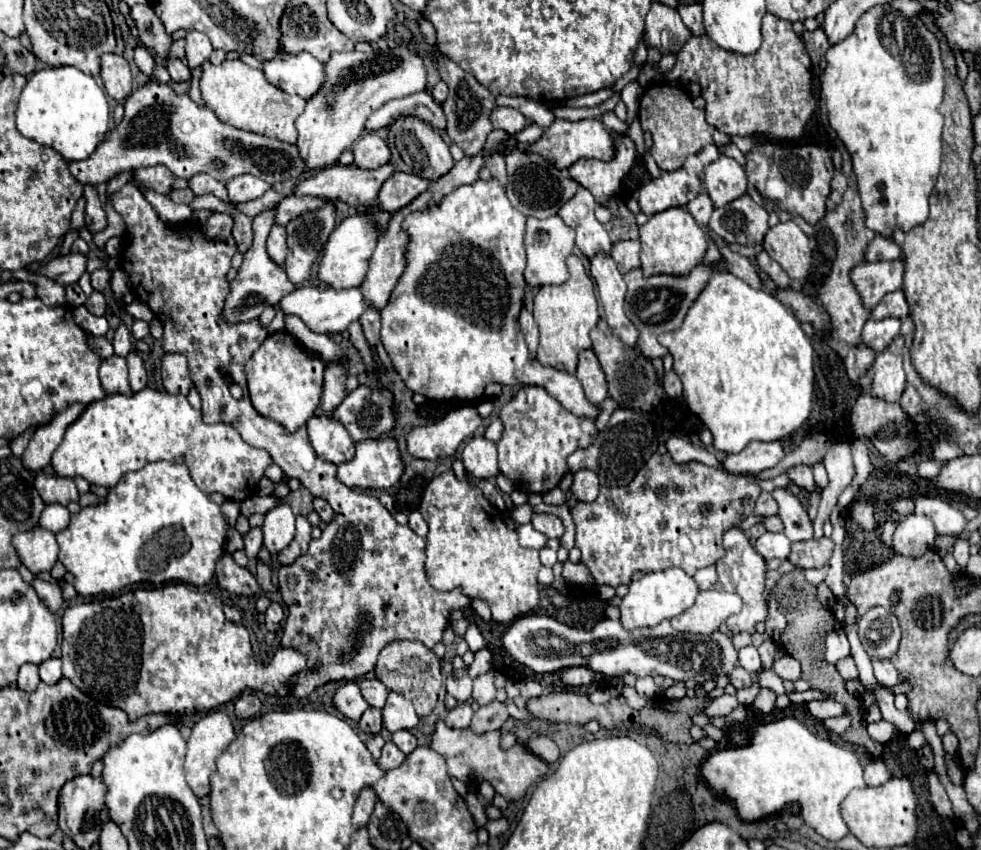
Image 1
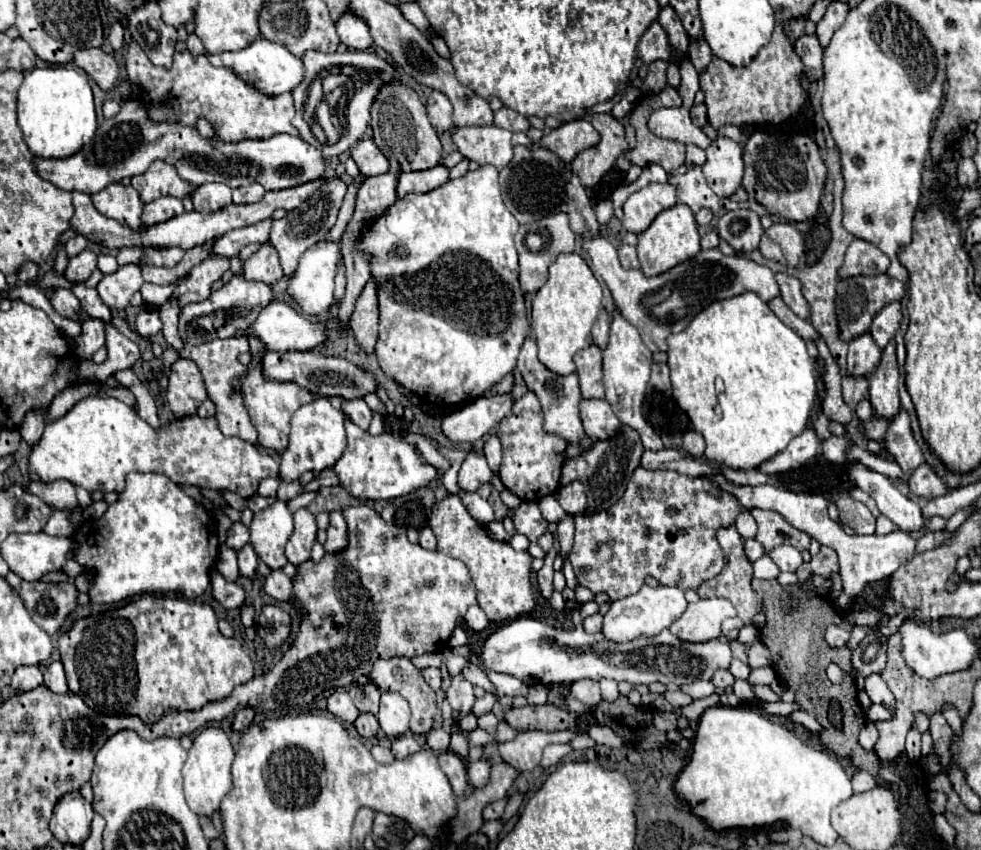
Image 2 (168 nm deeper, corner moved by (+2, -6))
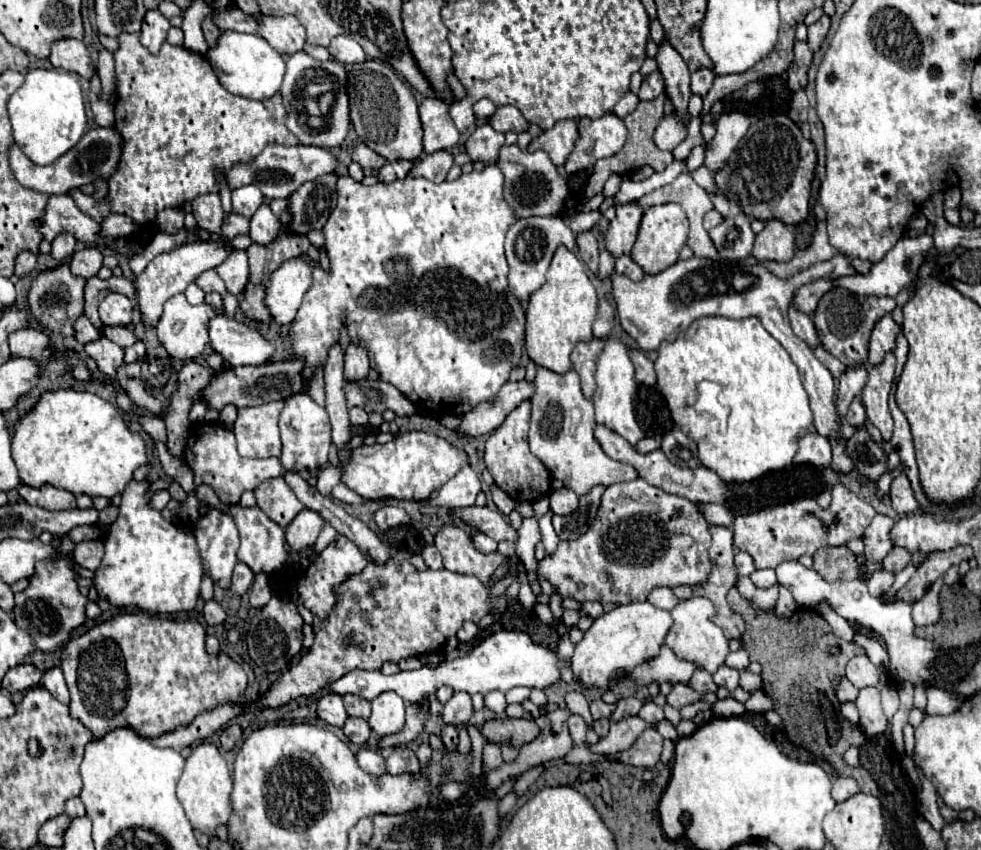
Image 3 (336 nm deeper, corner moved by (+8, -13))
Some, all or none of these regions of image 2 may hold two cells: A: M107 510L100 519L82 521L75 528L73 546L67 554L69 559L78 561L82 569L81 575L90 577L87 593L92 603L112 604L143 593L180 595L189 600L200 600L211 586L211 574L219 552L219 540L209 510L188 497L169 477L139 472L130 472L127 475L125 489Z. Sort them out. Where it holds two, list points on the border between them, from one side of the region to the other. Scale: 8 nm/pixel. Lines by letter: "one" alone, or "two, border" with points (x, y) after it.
A: one

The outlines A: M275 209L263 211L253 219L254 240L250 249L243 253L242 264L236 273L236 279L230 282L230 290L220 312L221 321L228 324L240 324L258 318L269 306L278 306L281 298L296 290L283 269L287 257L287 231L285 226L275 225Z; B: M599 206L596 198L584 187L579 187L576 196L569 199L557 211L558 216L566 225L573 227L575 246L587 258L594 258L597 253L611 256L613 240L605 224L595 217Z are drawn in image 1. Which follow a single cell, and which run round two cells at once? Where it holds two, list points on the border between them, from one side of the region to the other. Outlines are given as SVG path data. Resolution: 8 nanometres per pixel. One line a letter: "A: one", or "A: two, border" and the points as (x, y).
A: two, border (274, 224), (267, 234), (265, 251), (282, 268)
B: one

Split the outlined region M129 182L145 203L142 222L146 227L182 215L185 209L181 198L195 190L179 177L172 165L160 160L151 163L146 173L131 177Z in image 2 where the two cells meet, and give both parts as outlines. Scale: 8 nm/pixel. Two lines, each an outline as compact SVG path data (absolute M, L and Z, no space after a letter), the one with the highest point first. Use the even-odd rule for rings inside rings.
M154 161L150 168L142 175L135 175L129 179L131 187L134 187L140 195L140 200L145 204L151 203L162 196L184 198L192 194L195 188L188 181L183 181L176 169L163 161Z
M162 196L144 205L142 222L144 226L152 226L173 219L185 212L183 203L178 197Z

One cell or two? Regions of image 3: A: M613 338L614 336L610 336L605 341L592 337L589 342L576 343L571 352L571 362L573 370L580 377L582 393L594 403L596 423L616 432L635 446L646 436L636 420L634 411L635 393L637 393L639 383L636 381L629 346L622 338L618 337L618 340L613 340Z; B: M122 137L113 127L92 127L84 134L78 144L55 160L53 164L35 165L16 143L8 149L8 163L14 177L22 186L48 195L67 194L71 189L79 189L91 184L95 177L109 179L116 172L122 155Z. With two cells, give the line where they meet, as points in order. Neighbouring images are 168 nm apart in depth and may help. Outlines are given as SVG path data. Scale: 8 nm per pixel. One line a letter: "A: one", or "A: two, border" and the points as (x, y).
A: two, border (605, 341), (596, 358), (594, 372), (596, 387), (591, 399)
B: one

